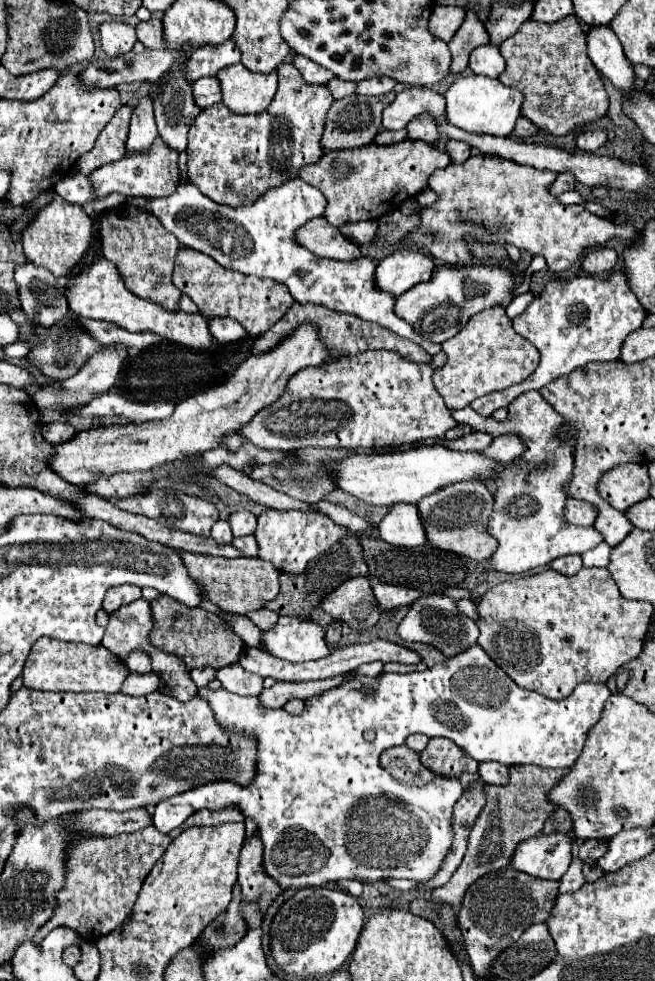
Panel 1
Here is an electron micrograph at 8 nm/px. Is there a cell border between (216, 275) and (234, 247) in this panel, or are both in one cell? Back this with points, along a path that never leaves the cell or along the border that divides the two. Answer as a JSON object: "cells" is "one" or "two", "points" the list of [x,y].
{"cells":"two","points":[[180,246],[190,247],[201,253],[206,253],[223,267],[233,271],[240,271],[245,275],[254,275],[278,281]]}

